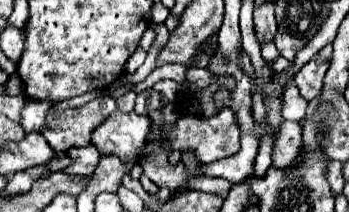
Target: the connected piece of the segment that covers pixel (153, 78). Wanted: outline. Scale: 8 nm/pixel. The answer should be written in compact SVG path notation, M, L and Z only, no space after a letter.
M163 65L163 67L153 69L145 81L141 81L141 83L133 85L133 87L131 87L131 91L141 93L141 91L149 89L153 83L161 81L161 79L173 79L173 81L177 81L177 83L183 83L185 73L187 73L187 69L181 69L181 65Z

